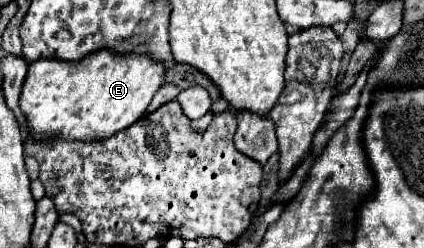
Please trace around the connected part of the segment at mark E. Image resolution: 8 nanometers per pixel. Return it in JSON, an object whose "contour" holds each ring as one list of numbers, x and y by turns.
{"contour":[[111,50,93,52,93,56,85,56,77,64,37,60,29,64,19,108,27,120,29,136,35,142,103,140,129,128,145,114,151,98,163,86,165,72,163,64,147,56,119,56]]}

